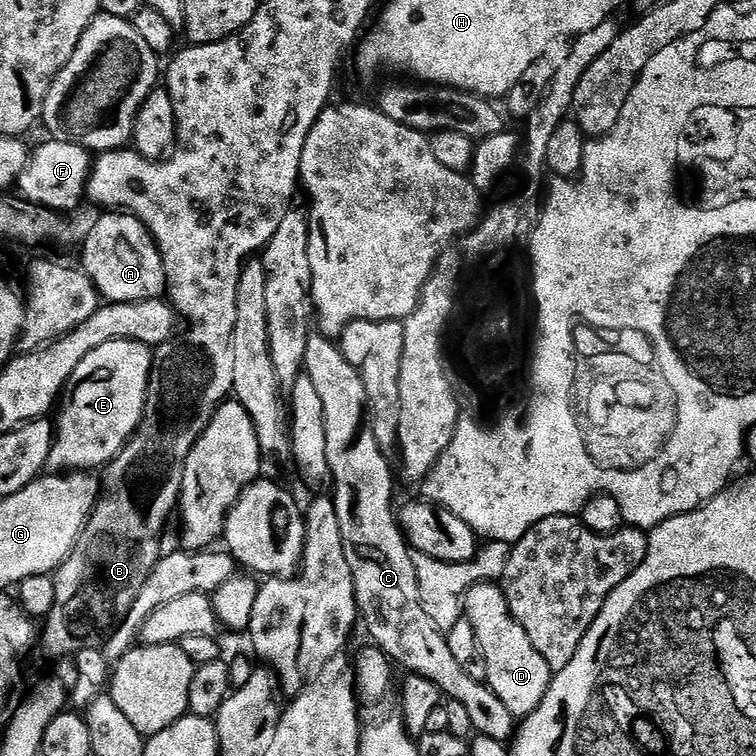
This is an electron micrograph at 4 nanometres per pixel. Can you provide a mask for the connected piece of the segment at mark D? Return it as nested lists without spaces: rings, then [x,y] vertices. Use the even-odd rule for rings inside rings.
[[[496,582],[474,585],[464,595],[462,612],[470,626],[474,626],[474,634],[478,634],[478,646],[482,650],[482,658],[486,658],[488,687],[502,698],[510,714],[517,718],[530,715],[552,685],[554,673],[546,666],[546,658],[534,650],[534,642],[526,638],[526,630],[522,630],[510,614],[503,587]]]

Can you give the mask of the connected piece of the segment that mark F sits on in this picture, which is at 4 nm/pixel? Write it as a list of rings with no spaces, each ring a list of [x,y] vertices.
[[[51,138],[45,139],[45,144],[40,144],[28,157],[28,165],[25,166],[23,174],[20,175],[18,181],[18,189],[25,201],[30,204],[41,204],[43,208],[50,208],[53,212],[61,214],[69,214],[83,201],[86,196],[88,186],[88,178],[92,175],[92,165],[94,163],[93,153],[87,148],[78,146],[77,144],[67,144],[61,140]]]

